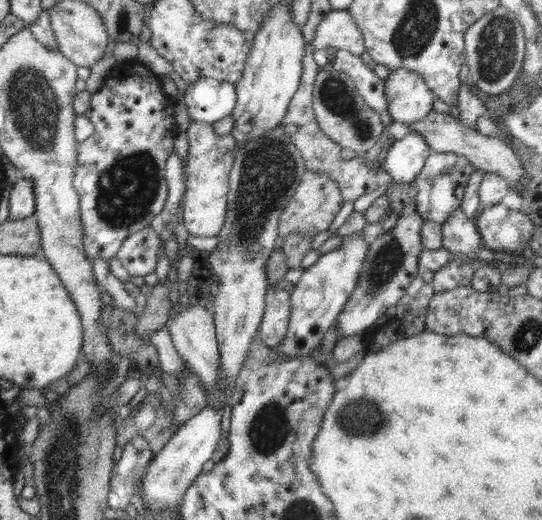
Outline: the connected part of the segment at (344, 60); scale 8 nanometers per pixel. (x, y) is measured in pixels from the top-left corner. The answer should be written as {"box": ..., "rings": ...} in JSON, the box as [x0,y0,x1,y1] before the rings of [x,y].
{"box":[329,50,393,129],"rings":[[[336,50],[336,55],[331,58],[329,68],[345,74],[354,82],[356,90],[362,100],[371,107],[374,113],[380,115],[380,121],[388,129],[393,119],[388,112],[386,100],[386,81],[377,77],[372,69],[368,69],[358,56],[346,51]]]}

